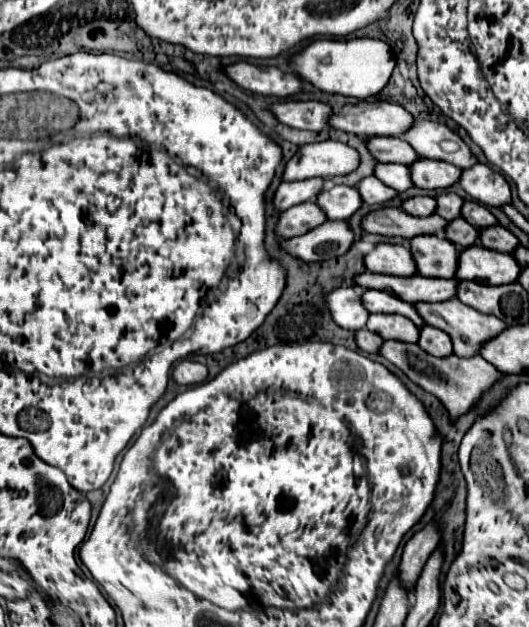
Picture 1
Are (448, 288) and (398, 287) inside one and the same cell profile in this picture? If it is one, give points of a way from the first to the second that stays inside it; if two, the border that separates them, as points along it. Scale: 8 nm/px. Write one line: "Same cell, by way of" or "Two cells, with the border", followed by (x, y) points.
Same cell, by way of (432, 288)

